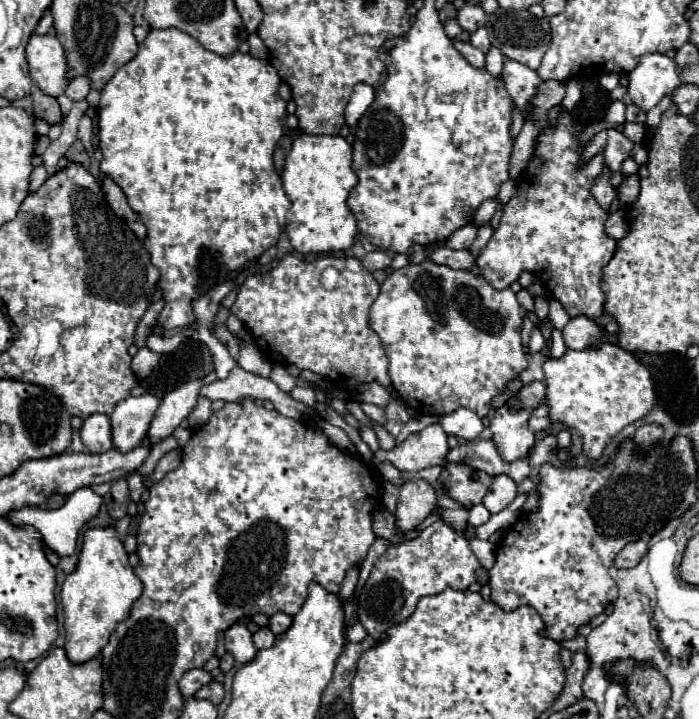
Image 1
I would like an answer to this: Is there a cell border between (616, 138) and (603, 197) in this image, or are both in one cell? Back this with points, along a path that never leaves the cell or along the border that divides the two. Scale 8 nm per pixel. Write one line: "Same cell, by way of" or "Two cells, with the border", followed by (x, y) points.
Two cells, with the border (605, 164), (611, 171), (612, 185), (614, 185), (614, 187), (617, 188)

